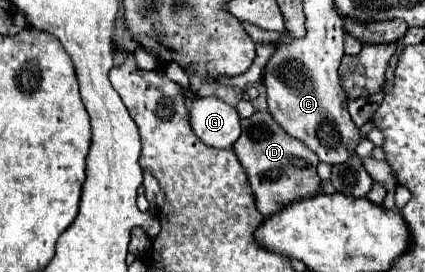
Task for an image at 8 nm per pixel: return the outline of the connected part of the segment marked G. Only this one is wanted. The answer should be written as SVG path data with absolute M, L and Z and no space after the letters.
M196 98L190 108L190 126L196 138L212 148L232 148L240 136L238 112L218 98Z

